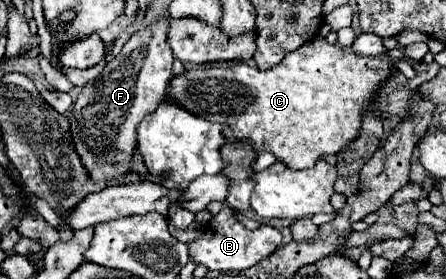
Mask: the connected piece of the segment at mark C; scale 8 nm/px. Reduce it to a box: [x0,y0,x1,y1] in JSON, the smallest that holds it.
[169,37,397,169]

